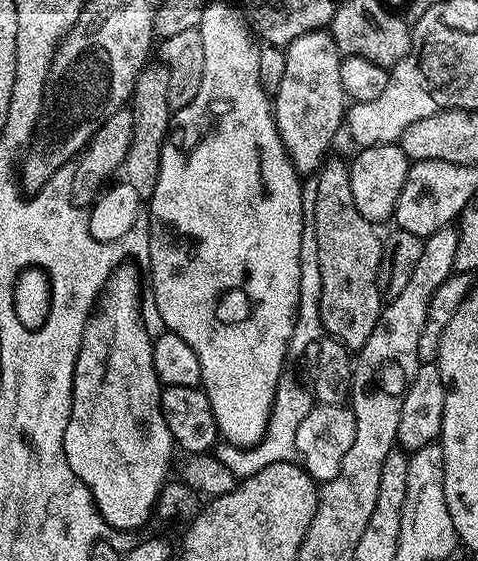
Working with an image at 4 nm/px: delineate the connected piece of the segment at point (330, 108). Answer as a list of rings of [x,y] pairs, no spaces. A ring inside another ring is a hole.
[[[326,28],[296,36],[296,40],[289,42],[284,51],[287,58],[284,78],[280,81],[278,90],[272,94],[274,123],[280,132],[280,138],[291,164],[298,169],[299,175],[310,176],[322,168],[324,161],[331,153],[334,133],[344,126],[346,120],[348,99],[340,84],[340,64],[343,55],[338,53],[336,40]]]

